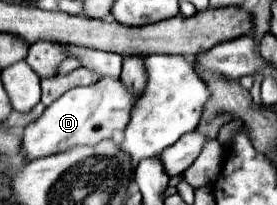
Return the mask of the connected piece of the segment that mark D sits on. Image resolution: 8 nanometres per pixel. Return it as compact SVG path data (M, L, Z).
M99 79L87 87L75 87L63 97L53 101L39 119L29 123L23 131L21 151L25 161L55 155L77 145L95 145L103 139L111 139L117 131L123 131L129 123L131 109L135 107L137 97L123 87L119 79Z

